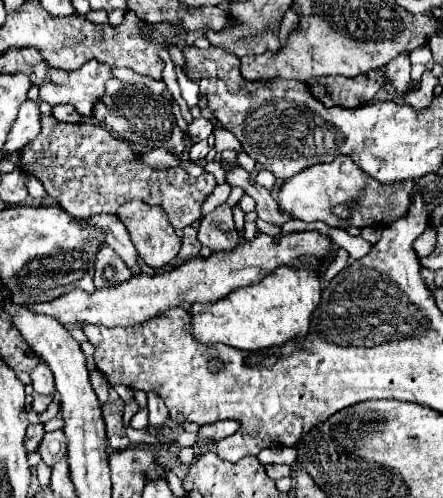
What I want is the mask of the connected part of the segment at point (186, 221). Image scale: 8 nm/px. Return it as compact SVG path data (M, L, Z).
M43 115L41 119L39 137L21 149L21 169L37 177L45 185L47 195L57 199L69 215L91 217L97 213L117 213L121 203L141 199L161 205L175 229L183 229L201 217L201 203L215 187L211 173L191 177L181 167L151 169L139 161L127 141L105 131L101 125L61 123L53 115Z

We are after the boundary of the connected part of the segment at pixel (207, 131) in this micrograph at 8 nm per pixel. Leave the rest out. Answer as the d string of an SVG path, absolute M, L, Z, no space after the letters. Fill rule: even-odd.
M200 116L199 119L195 119L189 127L187 127L191 139L207 139L211 133L213 133L213 125L205 119L205 117Z

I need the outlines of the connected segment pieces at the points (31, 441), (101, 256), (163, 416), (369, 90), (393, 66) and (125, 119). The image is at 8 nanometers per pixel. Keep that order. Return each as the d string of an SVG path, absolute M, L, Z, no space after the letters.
M37 423L37 425L29 425L29 427L27 427L25 447L27 447L27 451L29 451L29 453L39 449L39 445L41 445L41 441L43 441L43 435L45 435L45 429L43 429L43 425L41 425L41 423Z
M103 245L97 251L95 281L125 281L131 275L133 275L131 269L125 265L125 261L121 261L121 257L117 257L117 253L113 253L113 249Z
M149 393L147 397L149 397L149 403L147 403L147 409L149 409L149 425L151 427L163 425L169 419L169 411L167 411L165 403L161 401L161 397L155 397L155 393Z
M383 69L365 73L361 77L317 77L309 81L309 91L325 107L359 107L361 103L375 97L375 93L385 85Z
M401 53L399 57L395 57L387 69L385 69L385 77L387 77L387 87L395 89L395 93L399 97L403 97L409 91L409 71L411 71L411 63L409 63L409 55Z
M111 79L105 89L103 101L99 101L93 109L93 117L111 131L117 131L129 143L145 147L163 147L173 155L181 155L185 151L183 133L177 127L169 101L161 95L151 93L147 85L127 85L119 79Z

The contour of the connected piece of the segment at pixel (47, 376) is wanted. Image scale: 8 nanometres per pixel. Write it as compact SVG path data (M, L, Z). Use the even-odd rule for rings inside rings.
M39 363L37 369L33 369L31 379L33 379L33 389L37 393L49 393L53 397L53 401L59 403L57 389L55 389L55 383L53 383L53 373L51 373L51 369L45 363Z

